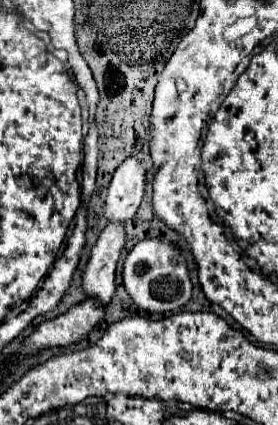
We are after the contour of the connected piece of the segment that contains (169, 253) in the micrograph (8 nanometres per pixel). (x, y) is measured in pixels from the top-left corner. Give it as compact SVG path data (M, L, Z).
M162 237L142 239L132 247L124 261L124 287L134 303L144 311L178 311L192 297L190 271L186 259L182 257L182 251Z

